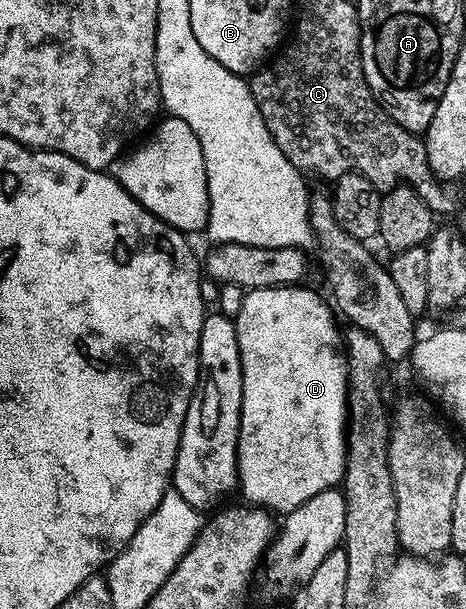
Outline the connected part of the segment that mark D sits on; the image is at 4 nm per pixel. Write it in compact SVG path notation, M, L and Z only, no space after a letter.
M295 286L292 288L251 288L245 293L246 296L242 300L242 305L238 308L238 316L233 317L234 325L236 326L236 342L240 346L240 362L242 363L242 413L240 414L240 426L238 427L238 483L237 487L242 488L242 496L247 505L265 508L274 514L285 514L296 510L296 506L300 506L304 502L308 502L308 498L316 498L316 494L320 494L329 488L338 488L343 481L346 466L346 438L348 435L348 373L346 370L346 358L344 355L344 336L338 332L338 324L334 321L336 312L329 303L322 301L322 296L318 292L313 292L307 286Z

